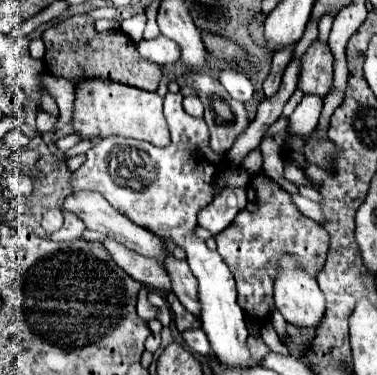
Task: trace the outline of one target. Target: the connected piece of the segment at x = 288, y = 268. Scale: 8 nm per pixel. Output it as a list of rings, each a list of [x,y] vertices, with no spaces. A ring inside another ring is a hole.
[[[282,253],[276,261],[274,301],[276,301],[278,311],[284,315],[284,319],[298,327],[316,327],[320,323],[320,317],[324,315],[324,309],[326,309],[324,293],[320,291],[316,279],[302,269],[302,265],[298,263],[298,257],[292,253]]]

